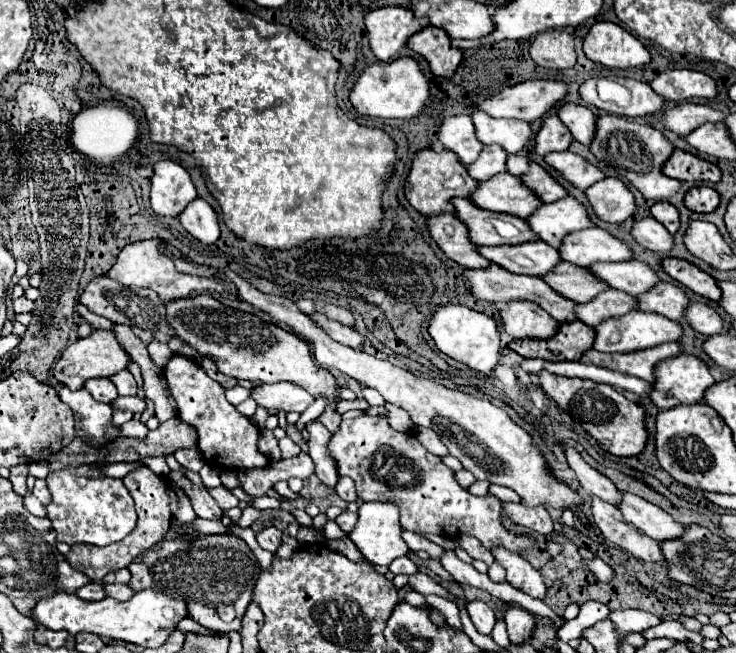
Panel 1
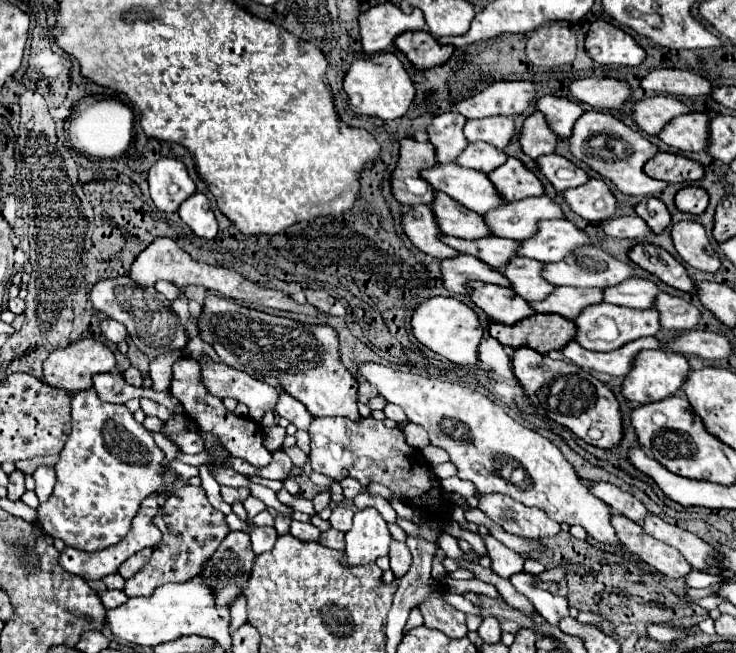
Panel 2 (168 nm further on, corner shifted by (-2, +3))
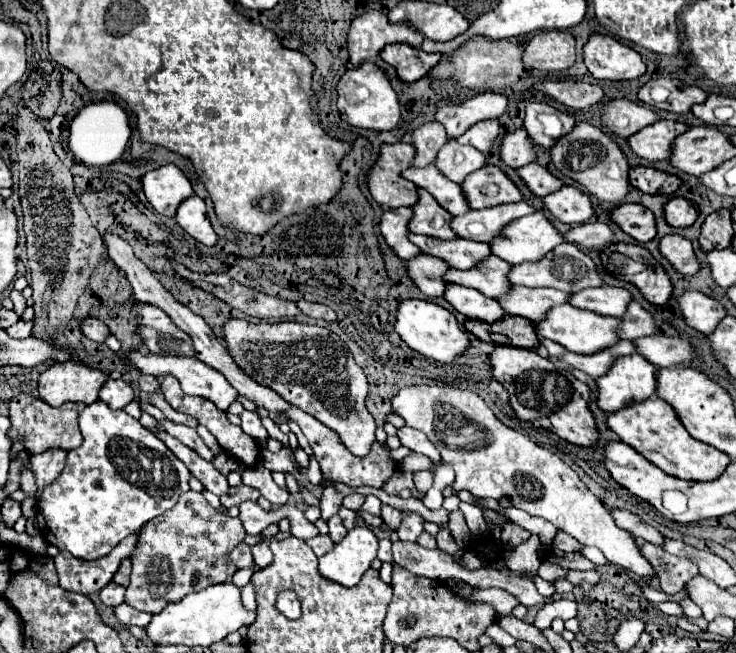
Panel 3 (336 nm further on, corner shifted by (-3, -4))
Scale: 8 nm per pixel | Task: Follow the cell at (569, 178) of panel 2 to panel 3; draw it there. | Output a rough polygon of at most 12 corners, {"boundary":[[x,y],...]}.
{"boundary":[[536,162],[518,168],[518,174],[536,196],[564,186],[548,168]]}

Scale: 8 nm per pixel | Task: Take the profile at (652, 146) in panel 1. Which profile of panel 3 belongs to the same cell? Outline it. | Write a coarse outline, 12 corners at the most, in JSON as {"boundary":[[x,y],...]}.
{"boundary":[[578,122],[552,162],[592,196],[622,204],[630,162],[606,132]]}

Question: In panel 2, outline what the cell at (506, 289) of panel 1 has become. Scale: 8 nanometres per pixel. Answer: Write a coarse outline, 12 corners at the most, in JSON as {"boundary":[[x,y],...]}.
{"boundary":[[471,255],[441,261],[447,291],[467,293],[467,281],[507,287],[507,279]]}

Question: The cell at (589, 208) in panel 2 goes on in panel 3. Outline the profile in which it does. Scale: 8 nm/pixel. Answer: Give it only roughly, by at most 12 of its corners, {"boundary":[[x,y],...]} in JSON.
{"boundary":[[574,186],[544,196],[554,218],[584,224],[594,216],[590,196]]}

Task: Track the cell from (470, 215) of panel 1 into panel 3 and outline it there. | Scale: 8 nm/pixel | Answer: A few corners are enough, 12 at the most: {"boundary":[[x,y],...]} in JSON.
{"boundary":[[426,190],[414,206],[410,230],[456,238],[452,216]]}

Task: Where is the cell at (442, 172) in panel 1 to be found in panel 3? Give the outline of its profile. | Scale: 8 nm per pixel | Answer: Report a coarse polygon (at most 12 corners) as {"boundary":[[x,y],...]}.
{"boundary":[[382,144],[368,174],[372,198],[386,208],[414,206],[418,194],[402,194],[416,148]]}

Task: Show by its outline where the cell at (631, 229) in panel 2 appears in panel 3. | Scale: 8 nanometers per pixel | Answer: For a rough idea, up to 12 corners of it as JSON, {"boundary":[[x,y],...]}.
{"boundary":[[588,222],[564,234],[566,242],[602,250],[612,242],[608,224]]}

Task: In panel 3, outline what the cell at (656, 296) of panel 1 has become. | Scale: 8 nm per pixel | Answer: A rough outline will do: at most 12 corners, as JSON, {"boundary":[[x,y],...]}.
{"boundary":[[588,288],[570,304],[602,316],[622,316],[632,302],[626,288]]}

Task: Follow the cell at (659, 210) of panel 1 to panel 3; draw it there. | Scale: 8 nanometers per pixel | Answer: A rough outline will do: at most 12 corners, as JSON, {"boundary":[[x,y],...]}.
{"boundary":[[622,204],[612,220],[638,242],[656,236],[652,210]]}

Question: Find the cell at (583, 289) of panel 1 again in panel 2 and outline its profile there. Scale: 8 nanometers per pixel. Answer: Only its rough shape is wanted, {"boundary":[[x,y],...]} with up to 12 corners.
{"boundary":[[511,257],[497,271],[525,301],[555,289],[539,279],[539,261]]}

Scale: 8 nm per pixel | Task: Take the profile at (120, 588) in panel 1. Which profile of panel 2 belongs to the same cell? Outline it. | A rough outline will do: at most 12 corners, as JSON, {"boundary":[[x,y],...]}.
{"boundary":[[203,487],[153,517],[163,539],[123,589],[149,597],[201,575],[229,535]]}

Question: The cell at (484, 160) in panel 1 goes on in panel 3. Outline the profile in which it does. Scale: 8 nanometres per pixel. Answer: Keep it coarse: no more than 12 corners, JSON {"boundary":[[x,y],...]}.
{"boundary":[[442,146],[436,168],[452,182],[488,164],[474,146]]}

